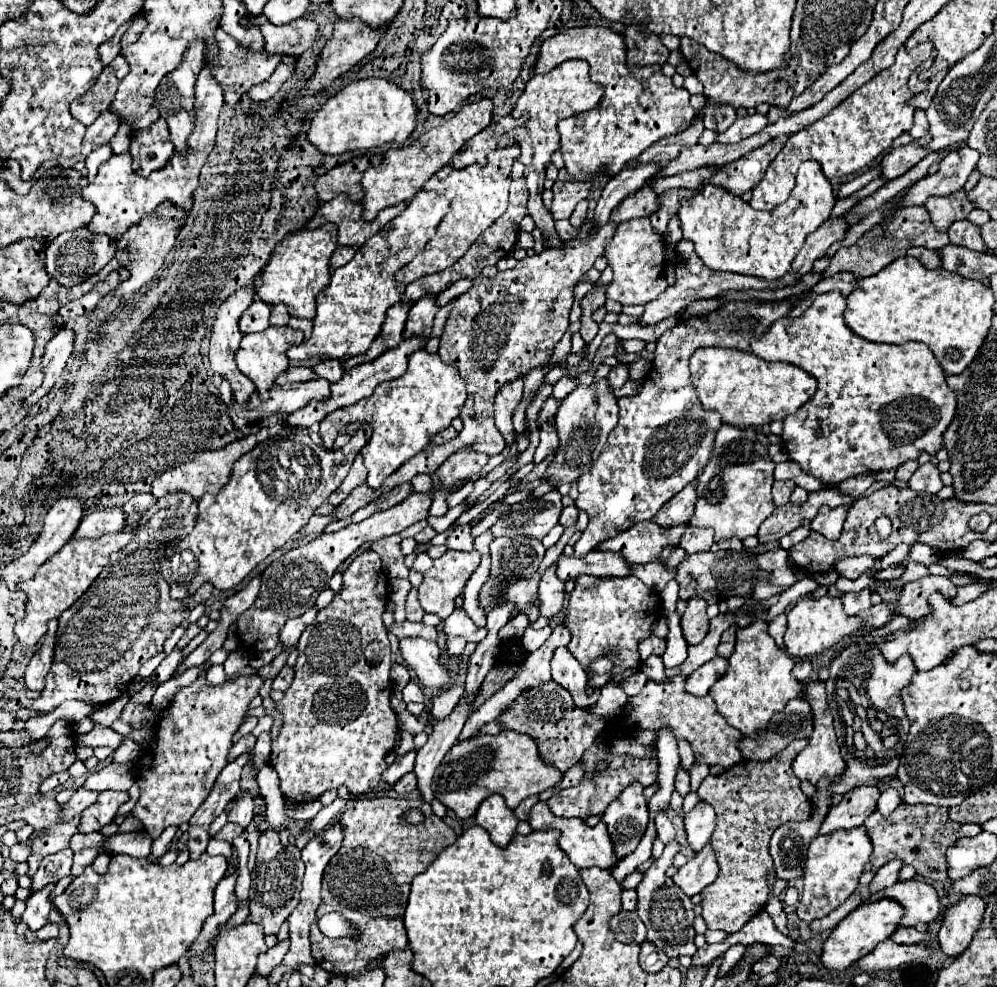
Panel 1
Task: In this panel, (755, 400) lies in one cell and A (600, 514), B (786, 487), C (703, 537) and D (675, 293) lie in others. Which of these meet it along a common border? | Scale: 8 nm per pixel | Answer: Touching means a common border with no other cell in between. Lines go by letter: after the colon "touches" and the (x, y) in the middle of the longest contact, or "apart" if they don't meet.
A: touches (693, 385)
B: apart
C: apart
D: apart

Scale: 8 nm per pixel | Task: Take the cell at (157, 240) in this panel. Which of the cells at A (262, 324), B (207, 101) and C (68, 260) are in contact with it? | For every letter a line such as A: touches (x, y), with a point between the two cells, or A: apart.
A: apart
B: touches (150, 212)
C: touches (116, 248)

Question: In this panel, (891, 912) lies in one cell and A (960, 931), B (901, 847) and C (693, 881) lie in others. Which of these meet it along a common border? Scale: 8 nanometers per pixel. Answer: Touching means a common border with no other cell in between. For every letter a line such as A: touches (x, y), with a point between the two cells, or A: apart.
A: apart
B: apart
C: apart

